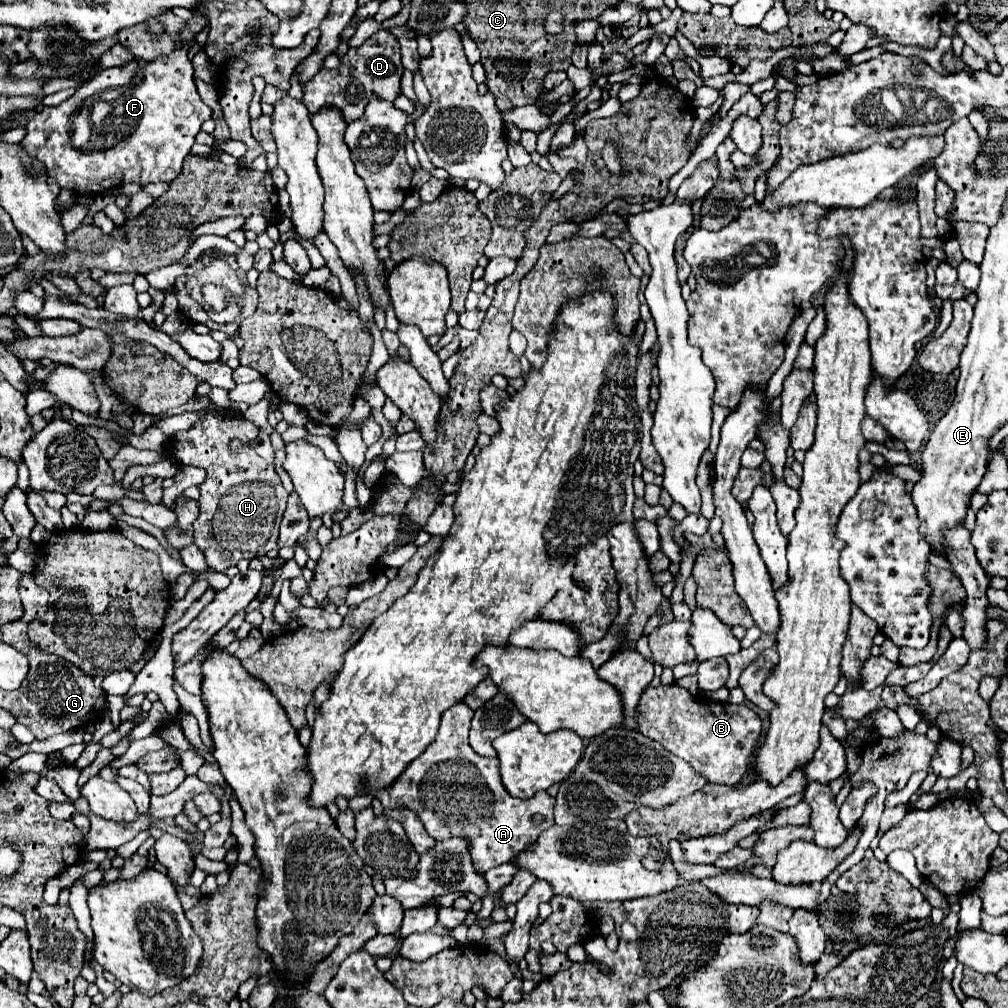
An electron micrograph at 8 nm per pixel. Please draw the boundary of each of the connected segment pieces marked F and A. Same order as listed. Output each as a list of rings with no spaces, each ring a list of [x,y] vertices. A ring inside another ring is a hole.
[[[182,48],[152,62],[132,60],[126,66],[108,68],[60,106],[34,112],[20,144],[28,156],[44,164],[48,184],[90,196],[130,182],[172,182],[202,122],[212,118],[212,108],[200,100],[194,86],[186,52],[188,48]]]
[[[458,702],[452,708],[448,708],[442,716],[438,738],[426,748],[426,752],[408,764],[408,768],[400,774],[400,778],[396,780],[396,784],[392,784],[392,788],[388,788],[384,792],[372,792],[372,796],[380,798],[380,802],[386,810],[392,810],[392,808],[414,810],[434,840],[450,840],[454,836],[464,838],[468,842],[468,854],[472,858],[474,868],[480,874],[484,874],[486,870],[512,860],[530,842],[536,842],[536,838],[542,832],[546,832],[550,826],[554,826],[554,814],[552,814],[554,798],[548,792],[536,792],[536,796],[526,798],[526,800],[512,798],[500,780],[498,758],[480,756],[468,744],[468,730],[470,730],[472,716],[474,716],[474,710],[470,710],[464,702]],[[534,814],[542,814],[542,816],[546,816],[546,820],[540,826],[532,826],[530,818]]]

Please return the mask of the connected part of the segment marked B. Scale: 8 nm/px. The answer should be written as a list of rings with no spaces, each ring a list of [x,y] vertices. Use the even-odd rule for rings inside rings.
[[[660,684],[642,694],[638,704],[638,726],[644,736],[658,740],[672,754],[686,760],[710,784],[726,786],[740,784],[742,776],[750,770],[762,734],[762,718],[746,704],[714,704],[704,696],[692,696],[676,684]]]

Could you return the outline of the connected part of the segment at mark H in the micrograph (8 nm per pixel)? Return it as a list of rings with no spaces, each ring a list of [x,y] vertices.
[[[232,410],[208,412],[194,428],[188,432],[178,432],[170,438],[172,444],[178,442],[174,458],[178,458],[180,464],[200,466],[208,474],[200,484],[200,514],[192,528],[194,544],[206,556],[208,570],[214,572],[226,572],[242,558],[252,560],[274,550],[278,526],[288,500],[288,492],[284,490],[274,466],[260,458],[254,448],[242,448],[236,454],[230,452],[228,442],[232,438],[240,438],[242,442],[252,442],[258,438],[256,424]]]

